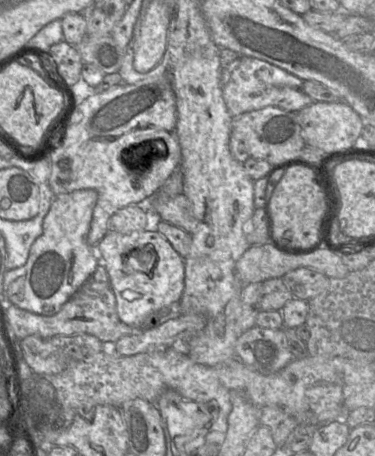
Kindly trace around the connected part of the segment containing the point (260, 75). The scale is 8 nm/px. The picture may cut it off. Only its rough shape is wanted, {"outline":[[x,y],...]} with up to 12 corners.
{"outline":[[239,56],[221,71],[233,118],[274,106],[299,112],[314,101],[303,80]]}

